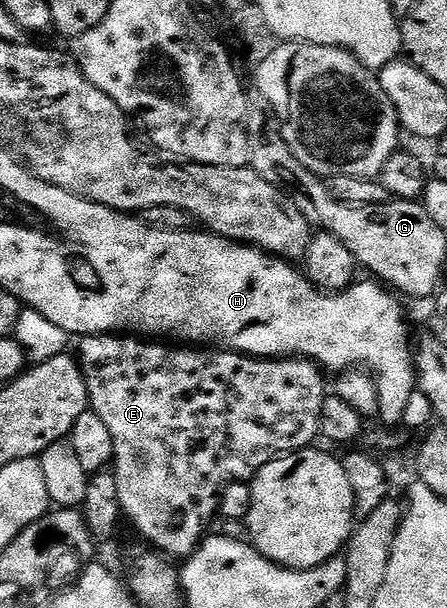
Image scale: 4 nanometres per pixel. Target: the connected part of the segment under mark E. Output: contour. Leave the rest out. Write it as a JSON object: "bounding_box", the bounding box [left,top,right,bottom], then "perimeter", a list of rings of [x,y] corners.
{"bounding_box":[78,333,330,559],"perimeter":[[[93,333],[90,337],[80,337],[78,343],[80,343],[81,353],[78,360],[84,368],[84,377],[88,380],[91,412],[99,417],[102,423],[106,423],[106,427],[110,427],[110,431],[116,437],[114,472],[120,488],[120,502],[124,507],[124,517],[132,520],[133,527],[145,537],[141,538],[153,550],[169,558],[188,559],[200,549],[209,532],[207,529],[212,525],[212,520],[215,519],[216,513],[218,517],[221,512],[222,498],[229,487],[237,483],[251,482],[262,467],[266,467],[277,457],[315,446],[321,436],[320,424],[324,402],[330,393],[330,385],[324,382],[325,370],[314,361],[297,356],[287,359],[247,357],[244,353],[234,353],[230,349],[215,347],[173,347],[156,339],[141,339],[136,335],[110,333]]]}

